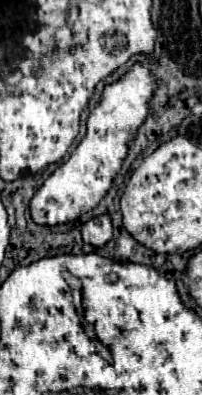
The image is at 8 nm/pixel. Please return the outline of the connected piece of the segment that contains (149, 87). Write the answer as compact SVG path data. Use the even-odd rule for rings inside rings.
M136 63L118 83L112 83L104 89L100 105L88 117L88 131L84 141L76 147L66 163L62 163L36 191L30 201L30 215L34 223L42 225L58 225L76 219L82 213L94 209L100 199L108 193L112 179L116 177L126 153L128 143L132 139L132 131L136 131L144 117L148 115L148 101L156 89L154 79L148 69Z

